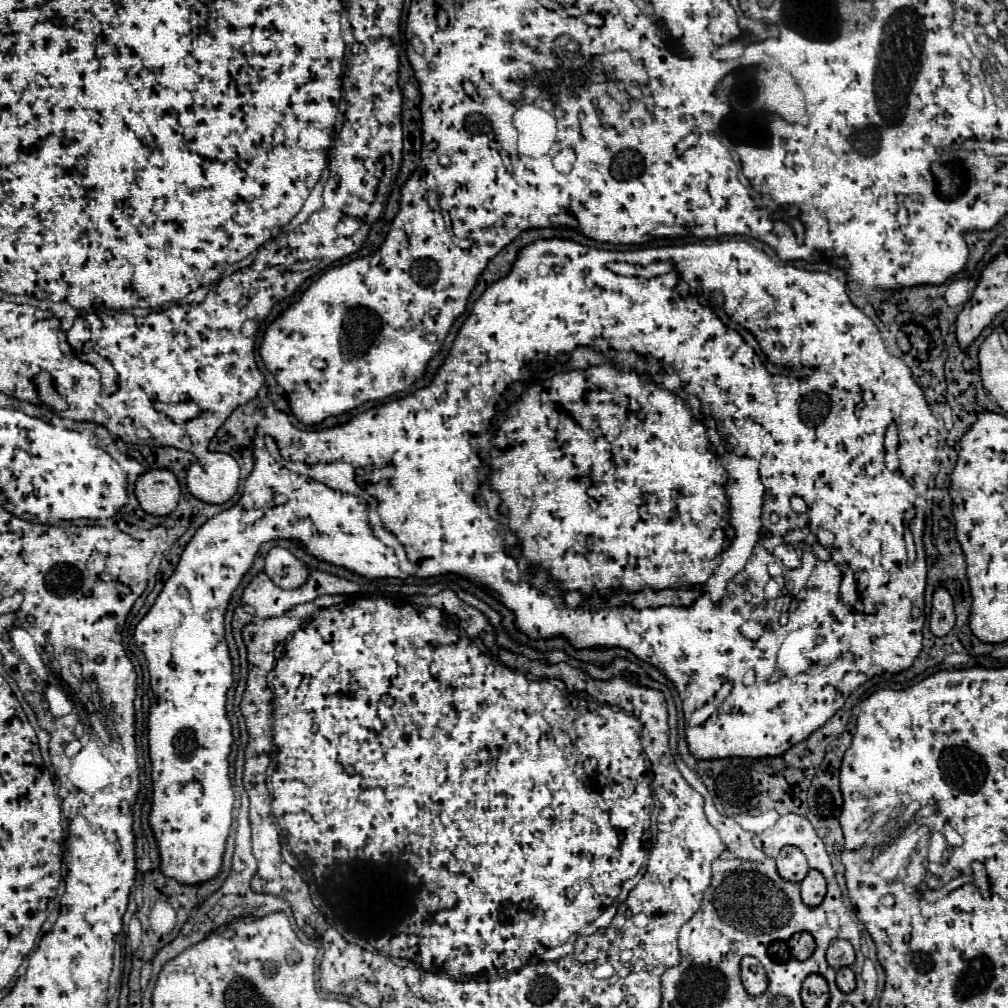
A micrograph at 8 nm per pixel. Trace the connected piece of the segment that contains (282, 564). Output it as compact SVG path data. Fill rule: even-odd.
M271 548L265 558L265 574L279 588L299 588L307 580L307 568L285 548Z

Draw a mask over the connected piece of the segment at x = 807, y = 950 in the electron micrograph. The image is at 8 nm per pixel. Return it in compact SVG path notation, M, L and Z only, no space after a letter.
M797 932L789 938L789 946L797 960L807 960L815 950L815 940L809 932Z

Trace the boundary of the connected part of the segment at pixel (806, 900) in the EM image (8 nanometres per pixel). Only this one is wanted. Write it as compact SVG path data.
M809 870L807 878L801 882L801 900L805 906L819 906L823 902L823 896L825 896L825 890L827 890L827 884L825 884L825 878L821 876L821 872L817 870Z

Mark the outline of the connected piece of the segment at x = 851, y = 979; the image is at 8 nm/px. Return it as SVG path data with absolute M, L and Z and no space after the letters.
M849 968L837 970L837 986L841 992L853 992L855 990L855 974Z

